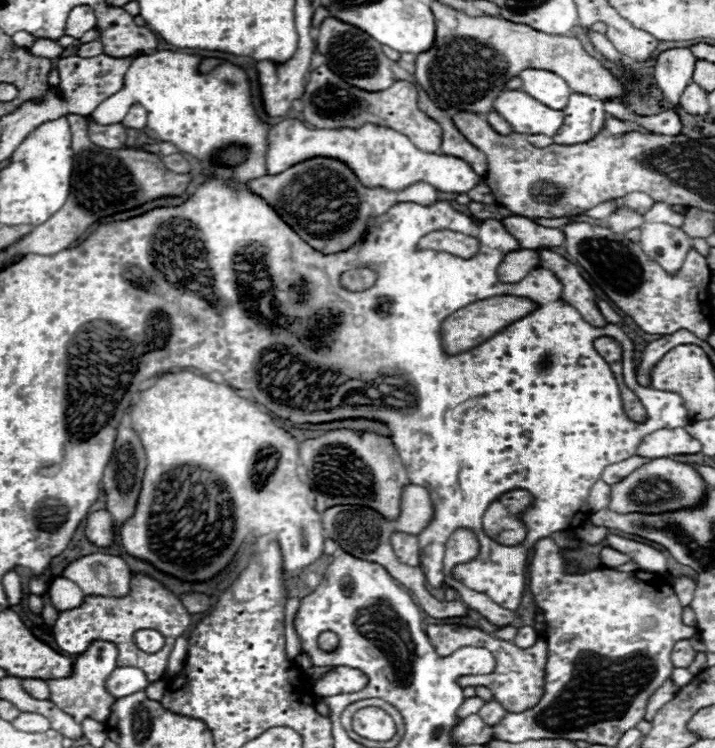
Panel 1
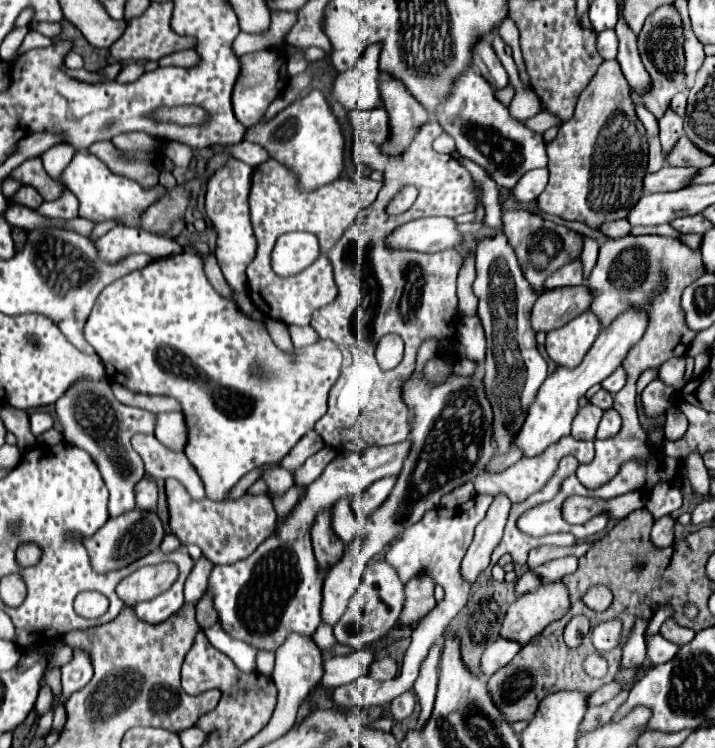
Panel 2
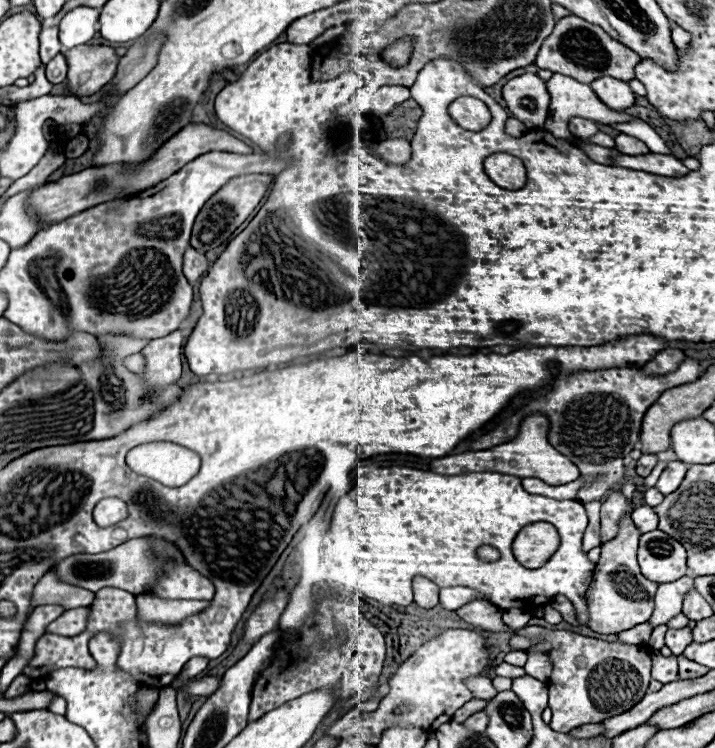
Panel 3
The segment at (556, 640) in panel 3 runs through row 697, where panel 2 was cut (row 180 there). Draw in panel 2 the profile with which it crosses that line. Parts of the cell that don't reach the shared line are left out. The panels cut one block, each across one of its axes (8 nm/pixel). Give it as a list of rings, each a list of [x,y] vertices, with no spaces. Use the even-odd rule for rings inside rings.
[[[618,60],[602,62],[588,88],[580,94],[572,120],[564,122],[558,136],[546,144],[550,180],[538,196],[544,212],[582,222],[592,230],[628,216],[632,204],[644,194],[644,176],[648,172],[648,138],[634,108]]]

